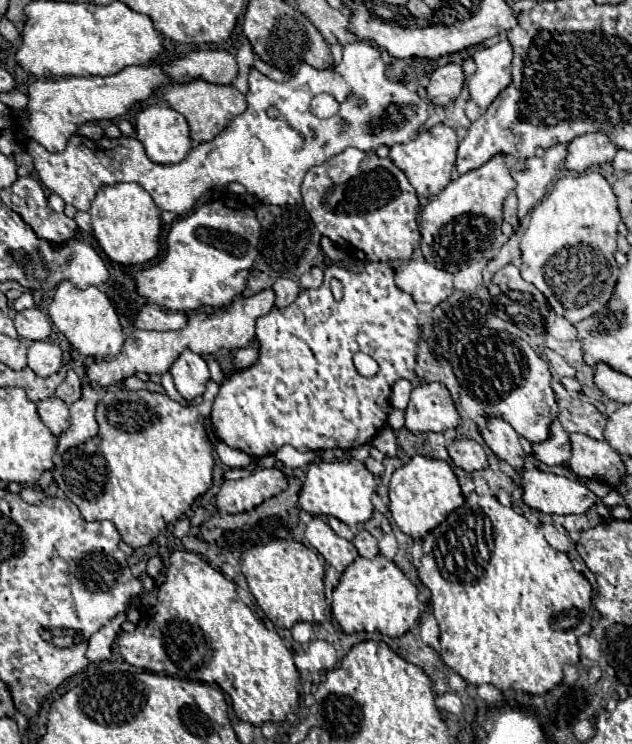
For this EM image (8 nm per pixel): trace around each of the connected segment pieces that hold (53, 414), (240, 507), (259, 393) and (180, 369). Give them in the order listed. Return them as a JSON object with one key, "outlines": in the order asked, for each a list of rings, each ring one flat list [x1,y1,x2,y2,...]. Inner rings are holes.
{"outlines":[[[49,397,45,401,39,401,37,413,55,437,59,437,69,427,69,407,57,397]],[[259,469,245,479,225,481,217,495,217,509,223,515,251,511,259,503,281,493,285,487,285,475,279,469]],[[369,263,361,273,353,273,341,265,329,265,325,269,325,279,323,279,323,285,319,289,305,289,299,293,299,297,289,305,289,307,283,307,283,309,271,309,267,315,259,317,257,319,257,339,261,343,261,349,259,349,259,359,255,365,243,369,243,371,237,371,235,375,231,375,219,389,219,395,215,397,215,403,213,403,213,413,211,413,211,421,213,421,213,427,217,431,217,435,233,449,239,449,251,457,265,457,265,455,271,455,275,453,279,447,283,445,291,445,295,447,297,451,323,451,323,449,355,449,359,445,365,445,369,439,373,439,377,435,377,431,381,431,387,423,387,415,391,411,391,403,389,403,389,395,391,395,391,385,397,381,397,379,415,379,415,351,417,351,417,343,419,343,419,335,421,335,421,329,417,325,417,309,415,309,415,303,411,299,411,295,399,291,395,287,395,281,393,281,393,269,389,269,387,263],[331,279,339,279,343,283,343,299,341,301,335,301,333,295,331,295,331,289,329,289,329,281],[357,351,365,351,367,355,371,355,377,363,379,363,379,373,371,379,367,377,361,377,355,367,353,367,353,361,351,357,357,353]],[[183,351,179,359,173,363,169,369,173,375,177,391,187,399,193,401,205,393,205,385,211,379,209,377,209,367,205,359,193,351]]]}

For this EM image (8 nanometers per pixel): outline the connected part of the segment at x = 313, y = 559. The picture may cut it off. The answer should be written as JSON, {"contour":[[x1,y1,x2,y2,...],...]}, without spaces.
{"contour":[[275,539,267,545,257,545,241,555,241,571,247,585,275,627,291,629,299,621,323,623,327,619,327,599,324,593,325,570,319,557,297,541]]}

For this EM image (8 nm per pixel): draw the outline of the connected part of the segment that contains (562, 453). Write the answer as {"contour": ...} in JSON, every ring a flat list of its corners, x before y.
{"contour":[[559,421,551,423,551,435,543,443,531,443,535,459,545,465,565,465,571,457,571,443,569,435,563,431]]}

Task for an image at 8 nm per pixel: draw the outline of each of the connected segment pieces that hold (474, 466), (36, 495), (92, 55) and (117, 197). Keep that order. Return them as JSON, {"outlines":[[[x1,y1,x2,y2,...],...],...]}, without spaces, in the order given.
{"outlines":[[[463,439,463,441,453,441,449,447,449,457,453,459,453,463,467,471,467,473,473,473,473,471,479,471,479,469,485,469,487,467,487,455,485,455,485,449,471,441,471,439]],[[23,487,21,489,21,499,25,503,31,503,31,505,37,505,45,499,45,493,43,491,35,491,35,489,29,489,29,487]],[[33,1,25,7,27,21,21,29,21,45,15,51,15,63,37,77,67,77,67,75,115,75,129,65,145,65,161,53,161,37,147,15,131,11,121,1,109,5,93,3,57,3]],[[117,183,101,187,91,203,89,215,91,215,93,235,111,261,121,265,139,265,157,255,159,233,161,233,159,209,153,203,151,195,141,185]]]}

